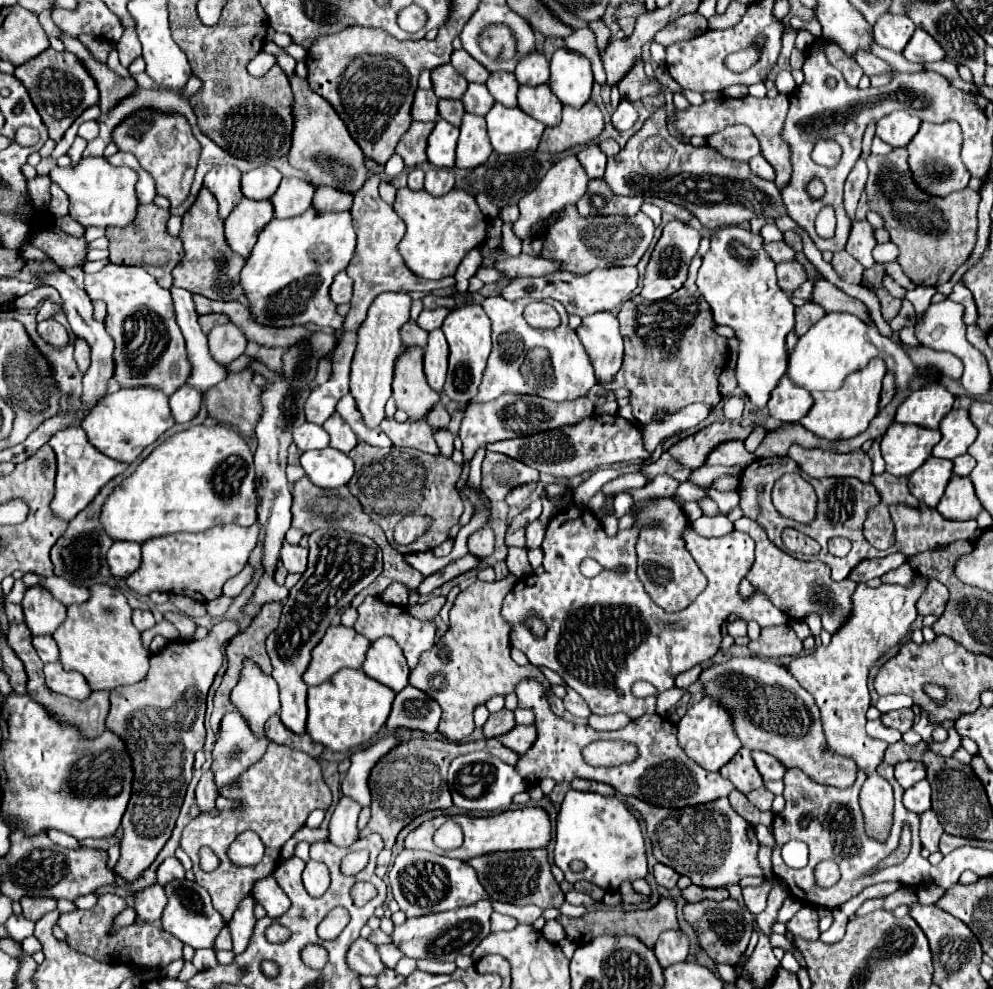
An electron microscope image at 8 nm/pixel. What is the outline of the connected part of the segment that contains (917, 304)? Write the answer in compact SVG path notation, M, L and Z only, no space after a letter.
M916 286L914 290L908 290L905 298L912 302L914 310L916 310L916 324L920 324L920 318L926 310L926 306L930 304L930 298L936 294L936 288L924 288L924 286Z

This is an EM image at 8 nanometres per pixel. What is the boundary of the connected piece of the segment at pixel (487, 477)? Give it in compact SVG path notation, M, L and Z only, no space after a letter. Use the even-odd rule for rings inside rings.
M486 452L482 462L482 488L490 502L502 502L516 486L538 482L538 472L530 466L498 452Z

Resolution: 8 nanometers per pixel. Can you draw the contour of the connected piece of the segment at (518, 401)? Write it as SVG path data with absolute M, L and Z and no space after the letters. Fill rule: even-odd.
M502 394L490 402L470 402L466 406L466 414L460 428L460 440L464 444L462 454L466 460L474 456L474 452L490 442L516 438L516 436L530 436L534 432L544 432L552 428L560 428L566 424L576 424L582 418L592 416L594 404L588 398L576 398L566 402L552 402L540 396L520 396L520 394Z

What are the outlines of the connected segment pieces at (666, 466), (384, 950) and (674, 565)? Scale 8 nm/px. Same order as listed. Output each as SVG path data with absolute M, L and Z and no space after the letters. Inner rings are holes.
M666 452L660 456L658 462L650 464L650 466L646 466L646 468L642 470L642 474L648 476L648 480L654 480L658 474L668 474L668 476L676 478L678 482L686 482L688 476L690 476L690 472L692 472L690 468L680 466L680 464L678 464L670 454L666 454Z
M380 944L380 946L378 946L378 954L380 954L380 958L384 960L386 968L394 968L396 962L402 958L400 950L396 950L396 946L390 946L390 944Z
M654 498L648 506L634 514L634 522L640 526L640 536L636 542L638 576L648 588L648 594L652 594L652 600L656 600L668 612L678 612L690 606L706 588L706 576L698 568L692 554L686 550L682 538L688 526L684 510L672 498Z

